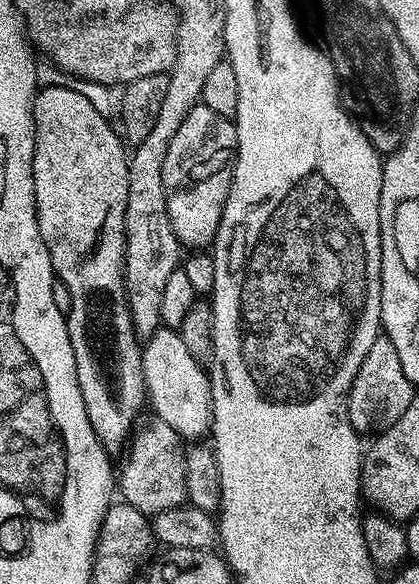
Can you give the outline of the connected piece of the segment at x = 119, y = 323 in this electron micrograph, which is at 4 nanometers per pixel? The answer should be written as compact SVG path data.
M63 84L40 87L31 99L31 113L35 123L33 190L37 222L41 238L49 250L51 269L72 298L71 309L65 315L73 358L77 362L77 382L85 402L85 414L89 414L89 426L93 426L93 434L97 434L107 455L115 458L132 439L131 427L149 400L143 377L143 349L135 331L135 321L131 319L131 304L127 300L127 281L123 271L129 152L120 133L116 129L115 133L110 122L103 117L102 110L85 93L75 88L66 88Z

